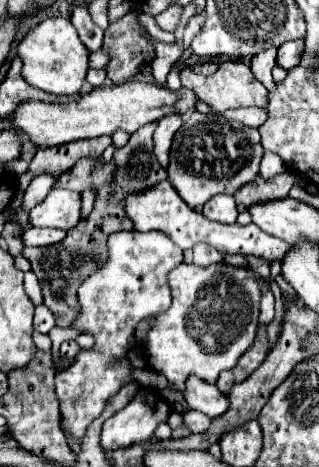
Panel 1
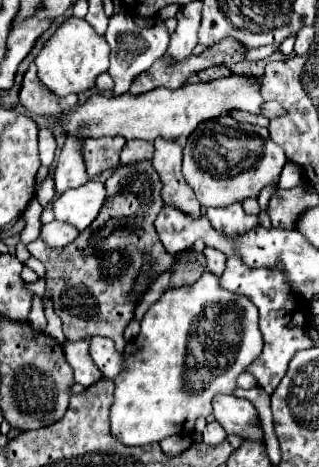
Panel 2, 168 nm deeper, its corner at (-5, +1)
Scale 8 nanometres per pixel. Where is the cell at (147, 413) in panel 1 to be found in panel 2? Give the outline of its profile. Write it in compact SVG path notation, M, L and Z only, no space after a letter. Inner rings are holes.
M203 273L193 287L165 291L163 297L149 307L141 321L141 333L125 345L123 371L113 379L115 403L111 405L111 433L123 445L149 445L159 443L171 435L193 433L199 417L211 415L211 401L219 393L233 393L237 389L237 377L245 371L263 349L263 337L259 331L257 307L243 295L225 291L219 287L219 279L213 273ZM207 333L207 345L201 345L195 335ZM203 371L201 391L195 389L195 373Z

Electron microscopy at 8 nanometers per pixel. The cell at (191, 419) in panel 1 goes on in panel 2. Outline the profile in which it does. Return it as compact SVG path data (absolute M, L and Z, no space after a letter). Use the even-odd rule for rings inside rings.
M217 421L209 423L203 431L203 443L207 443L207 445L221 445L225 441L225 437L227 437L227 433L225 433L225 429L221 429L221 425Z

